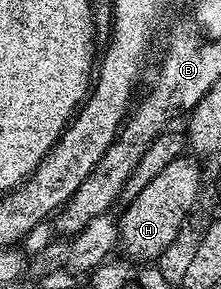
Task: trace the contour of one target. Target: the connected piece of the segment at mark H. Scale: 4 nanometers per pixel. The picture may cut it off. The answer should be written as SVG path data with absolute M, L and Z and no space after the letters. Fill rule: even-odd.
M181 155L167 164L165 168L141 192L133 202L123 210L124 217L119 218L120 223L120 244L121 250L125 249L129 258L140 263L152 263L160 257L176 241L176 236L180 233L180 228L184 225L184 220L188 217L188 212L196 205L196 200L200 197L200 165L195 161L195 156Z

